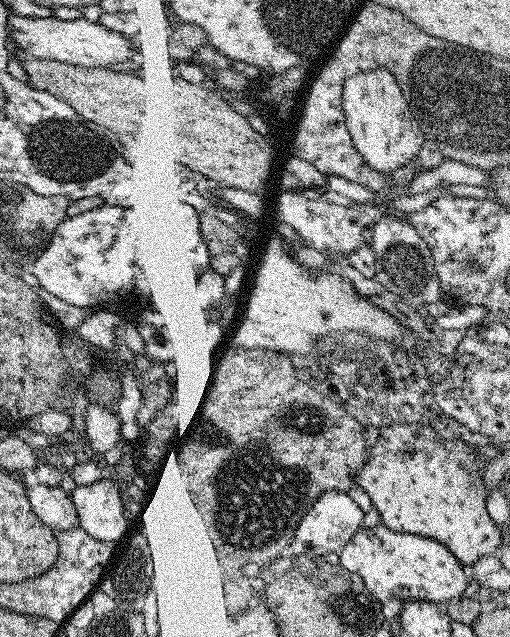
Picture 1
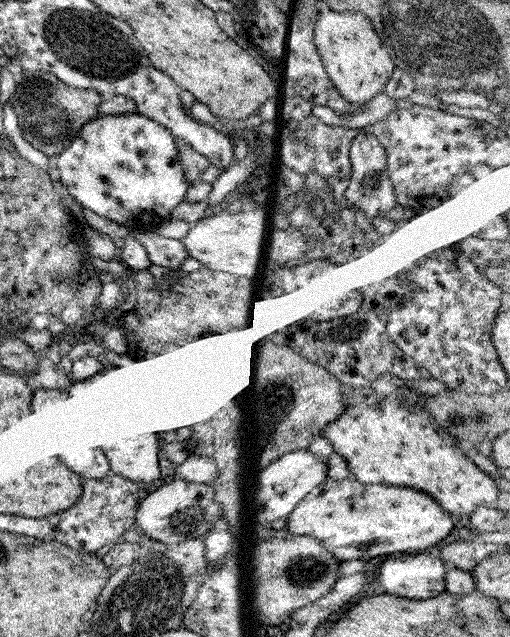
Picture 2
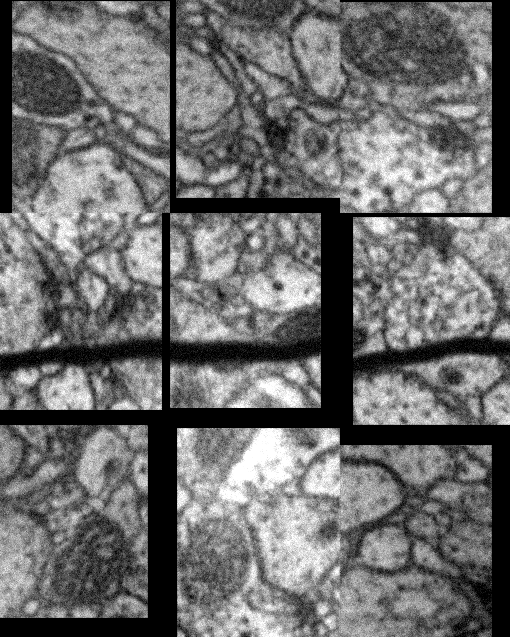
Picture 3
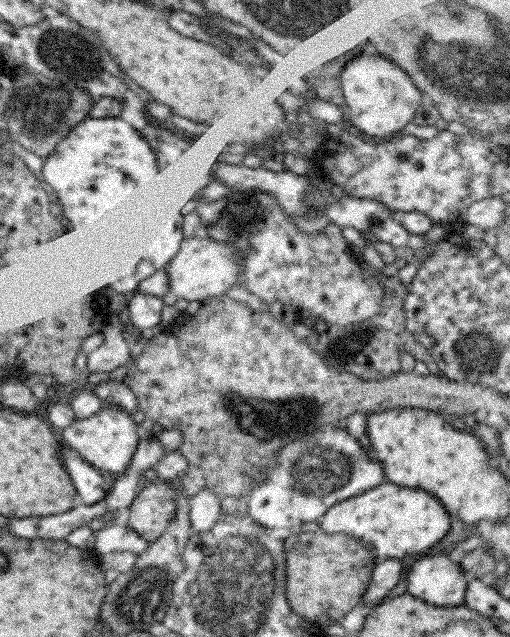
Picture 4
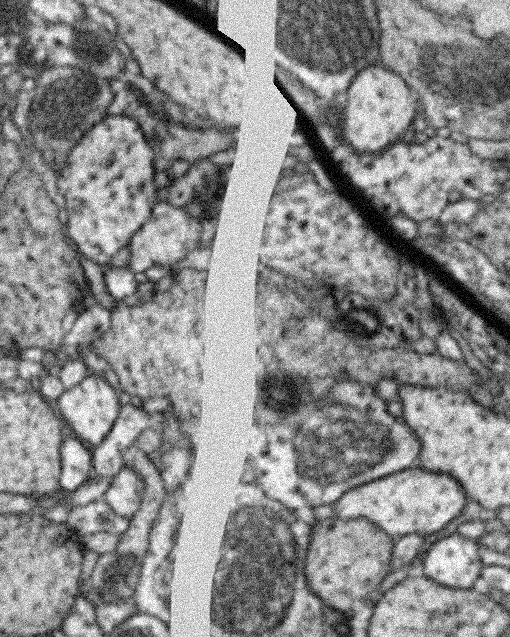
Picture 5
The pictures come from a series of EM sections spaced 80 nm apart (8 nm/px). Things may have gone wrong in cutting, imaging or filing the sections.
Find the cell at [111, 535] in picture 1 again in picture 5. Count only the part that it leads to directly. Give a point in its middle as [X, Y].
[92, 408]

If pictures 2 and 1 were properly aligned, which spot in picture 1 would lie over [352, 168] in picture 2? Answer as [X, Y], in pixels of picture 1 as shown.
[380, 245]

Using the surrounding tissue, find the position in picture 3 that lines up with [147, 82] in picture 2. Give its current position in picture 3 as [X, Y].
[97, 116]

